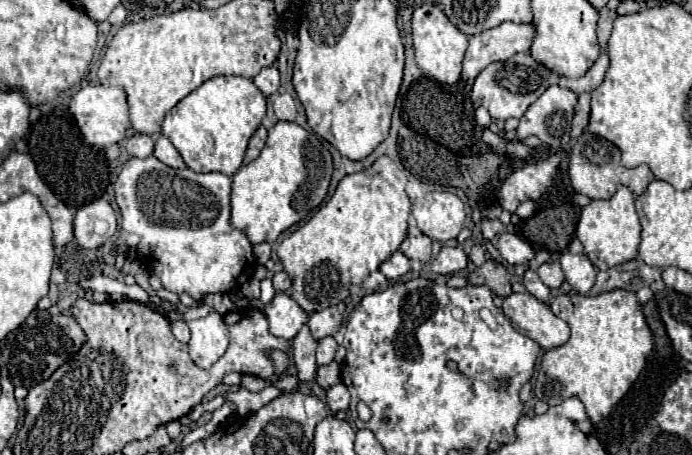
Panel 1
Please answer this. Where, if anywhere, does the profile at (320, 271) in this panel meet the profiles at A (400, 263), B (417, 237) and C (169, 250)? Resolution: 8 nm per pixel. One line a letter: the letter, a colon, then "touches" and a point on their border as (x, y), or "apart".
A: touches (387, 256)
B: touches (405, 236)
C: apart

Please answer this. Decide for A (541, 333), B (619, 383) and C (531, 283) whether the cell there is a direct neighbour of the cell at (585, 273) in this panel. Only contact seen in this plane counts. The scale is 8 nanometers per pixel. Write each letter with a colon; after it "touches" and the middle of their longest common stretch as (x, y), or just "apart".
A: apart
B: touches (578, 293)
C: apart

